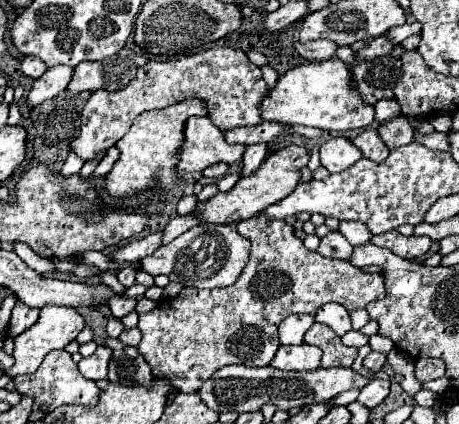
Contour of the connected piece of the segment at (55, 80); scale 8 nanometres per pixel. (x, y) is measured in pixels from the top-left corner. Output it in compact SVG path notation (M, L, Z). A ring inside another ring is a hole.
M56 65L46 69L46 73L34 81L28 95L28 105L36 107L46 99L56 97L60 91L66 89L72 75L74 75L74 67L70 65Z

